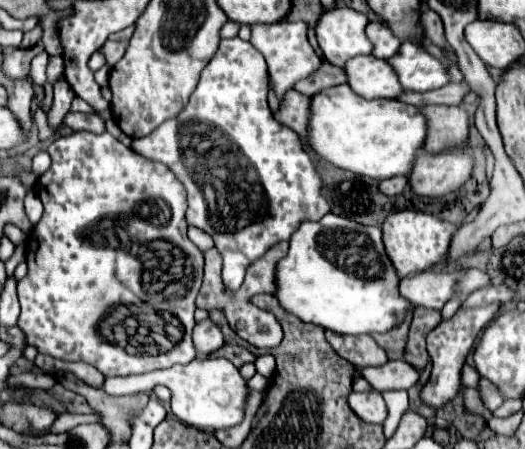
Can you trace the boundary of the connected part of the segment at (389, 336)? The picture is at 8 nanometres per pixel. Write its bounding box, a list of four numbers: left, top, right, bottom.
[371,309,413,359]

